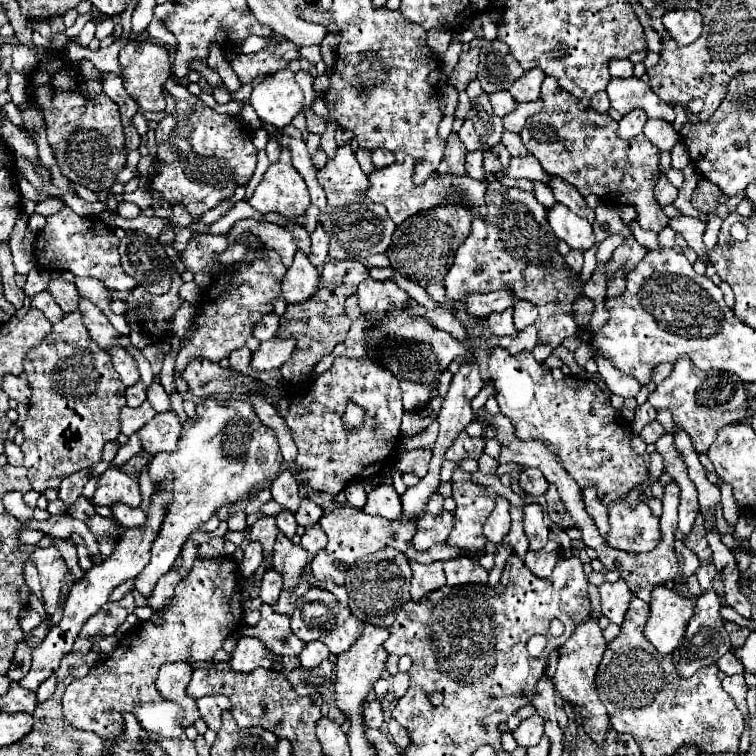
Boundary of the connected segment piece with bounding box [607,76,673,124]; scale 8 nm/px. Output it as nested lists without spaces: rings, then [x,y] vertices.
[[[611,78],[607,84],[611,108],[619,114],[627,114],[633,108],[641,108],[649,118],[661,118],[673,124],[673,108],[663,102],[647,82],[639,78]]]

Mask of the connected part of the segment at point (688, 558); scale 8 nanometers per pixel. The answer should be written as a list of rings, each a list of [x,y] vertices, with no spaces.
[[[675,541],[675,551],[680,553],[683,558],[682,574],[685,579],[681,583],[685,583],[687,579],[693,575],[699,567],[700,562],[697,556],[687,548],[681,541]]]

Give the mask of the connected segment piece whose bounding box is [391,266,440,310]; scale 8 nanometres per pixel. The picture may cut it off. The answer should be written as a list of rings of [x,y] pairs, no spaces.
[[[391,266],[391,270],[394,270],[395,272],[393,281],[396,282],[401,289],[405,290],[418,304],[424,306],[428,310],[440,307],[440,305],[427,294],[426,290],[417,284],[417,282],[402,277],[399,269],[393,268],[393,266]]]

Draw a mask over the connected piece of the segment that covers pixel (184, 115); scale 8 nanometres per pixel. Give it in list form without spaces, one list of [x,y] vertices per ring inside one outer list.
[[[167,80],[165,88],[175,98],[175,110],[157,122],[157,164],[151,176],[151,188],[159,190],[169,204],[183,202],[193,218],[215,208],[221,200],[235,194],[237,186],[251,180],[257,164],[257,148],[247,134],[247,128],[225,114],[205,106],[205,102]]]

